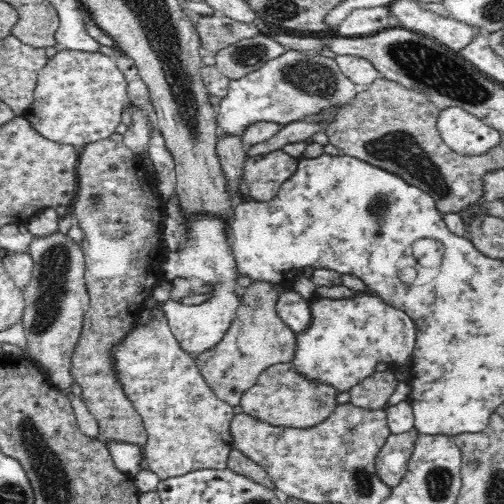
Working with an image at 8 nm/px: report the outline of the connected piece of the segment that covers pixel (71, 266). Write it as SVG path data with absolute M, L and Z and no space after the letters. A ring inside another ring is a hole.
M60 233L45 238L34 238L29 253L34 259L30 282L24 288L23 325L32 360L49 372L50 380L70 398L80 430L98 439L99 426L80 398L74 397L68 386L74 381L70 372L72 353L76 348L84 315L89 309L89 294L85 285L85 258L80 246Z

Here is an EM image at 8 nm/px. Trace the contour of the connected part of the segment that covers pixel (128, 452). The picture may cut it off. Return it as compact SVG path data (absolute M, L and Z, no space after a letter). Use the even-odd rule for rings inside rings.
M110 439L104 445L109 450L116 469L122 473L134 476L145 467L142 445L116 439Z

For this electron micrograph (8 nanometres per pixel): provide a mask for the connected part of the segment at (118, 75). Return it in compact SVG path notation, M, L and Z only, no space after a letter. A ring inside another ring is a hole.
M59 47L55 56L49 58L46 67L40 70L31 106L22 115L44 139L57 143L78 144L93 143L109 138L115 134L116 128L122 124L124 112L130 112L132 97L128 95L128 80L124 72L118 68L112 56L100 52L82 52Z

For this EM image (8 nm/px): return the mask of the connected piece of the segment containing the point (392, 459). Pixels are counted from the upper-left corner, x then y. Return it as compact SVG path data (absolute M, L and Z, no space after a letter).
M412 428L404 434L391 434L377 454L376 474L388 487L394 488L404 478L418 433Z

